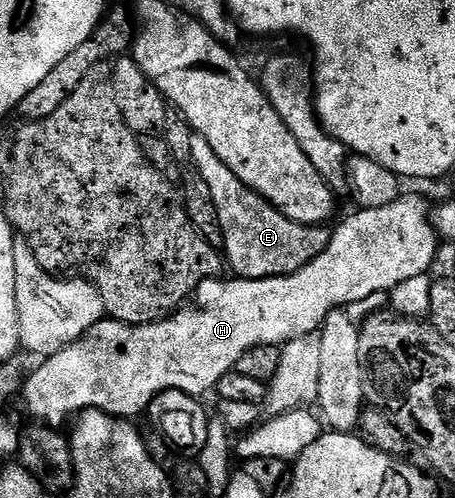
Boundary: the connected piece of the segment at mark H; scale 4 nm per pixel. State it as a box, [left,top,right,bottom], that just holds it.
[22,195,438,427]

